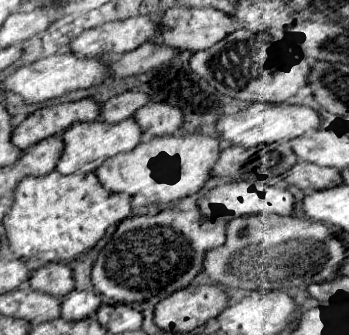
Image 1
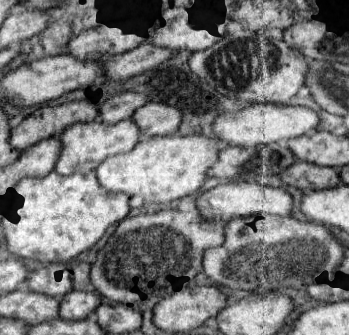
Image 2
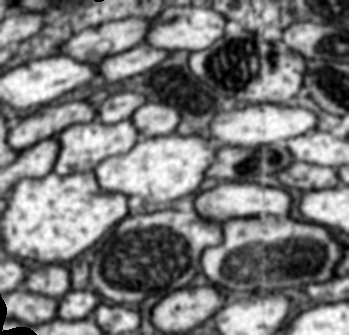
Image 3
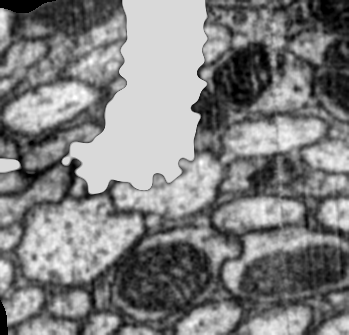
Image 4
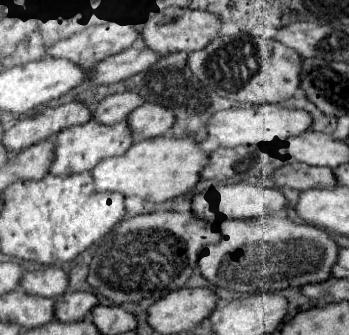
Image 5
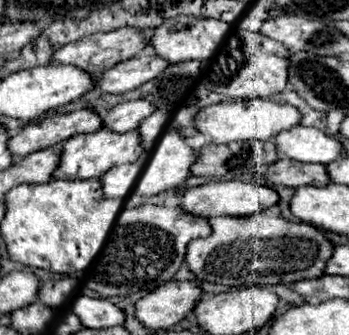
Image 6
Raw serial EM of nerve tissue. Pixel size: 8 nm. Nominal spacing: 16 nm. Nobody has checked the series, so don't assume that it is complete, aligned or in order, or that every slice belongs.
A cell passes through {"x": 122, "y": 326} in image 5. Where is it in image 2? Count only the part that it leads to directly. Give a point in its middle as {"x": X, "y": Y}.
{"x": 115, "y": 319}

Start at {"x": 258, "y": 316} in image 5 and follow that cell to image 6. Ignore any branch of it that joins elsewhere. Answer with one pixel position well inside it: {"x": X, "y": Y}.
{"x": 233, "y": 314}

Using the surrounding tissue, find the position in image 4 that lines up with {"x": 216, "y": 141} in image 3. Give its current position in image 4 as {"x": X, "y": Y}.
{"x": 231, "y": 154}

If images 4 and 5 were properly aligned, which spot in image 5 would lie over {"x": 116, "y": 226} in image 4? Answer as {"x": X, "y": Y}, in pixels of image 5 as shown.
{"x": 97, "y": 206}

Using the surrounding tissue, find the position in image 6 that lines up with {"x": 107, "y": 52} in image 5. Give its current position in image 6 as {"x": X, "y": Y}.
{"x": 118, "y": 58}

